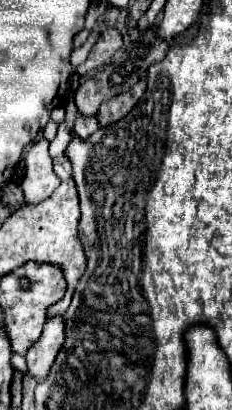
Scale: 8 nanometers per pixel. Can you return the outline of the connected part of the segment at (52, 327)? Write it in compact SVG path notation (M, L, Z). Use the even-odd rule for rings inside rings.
M53 316L47 320L41 338L27 352L29 376L41 382L49 374L59 350L63 348L63 342L65 342L65 318Z

